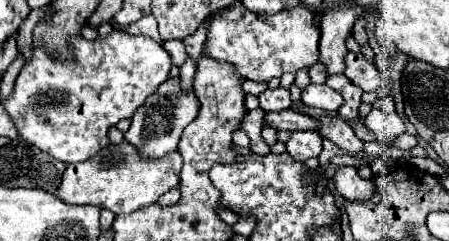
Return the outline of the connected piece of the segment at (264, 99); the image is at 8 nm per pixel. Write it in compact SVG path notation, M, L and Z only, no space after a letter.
M277 88L277 90L265 90L259 96L259 108L265 112L281 112L281 110L289 110L291 108L291 98L289 92L285 88Z

